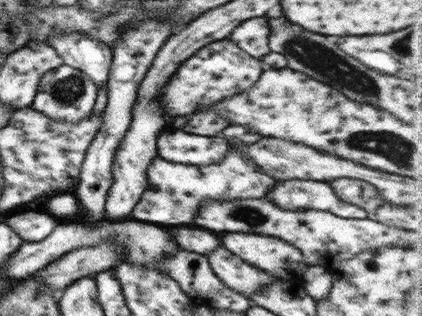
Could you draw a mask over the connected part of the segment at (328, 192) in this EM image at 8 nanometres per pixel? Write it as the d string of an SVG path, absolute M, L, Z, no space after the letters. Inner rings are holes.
M293 179L279 183L267 199L273 199L279 207L289 207L289 211L297 209L317 209L317 211L328 211L344 219L366 219L367 212L360 207L345 203L337 199L333 188L321 181L311 179Z

